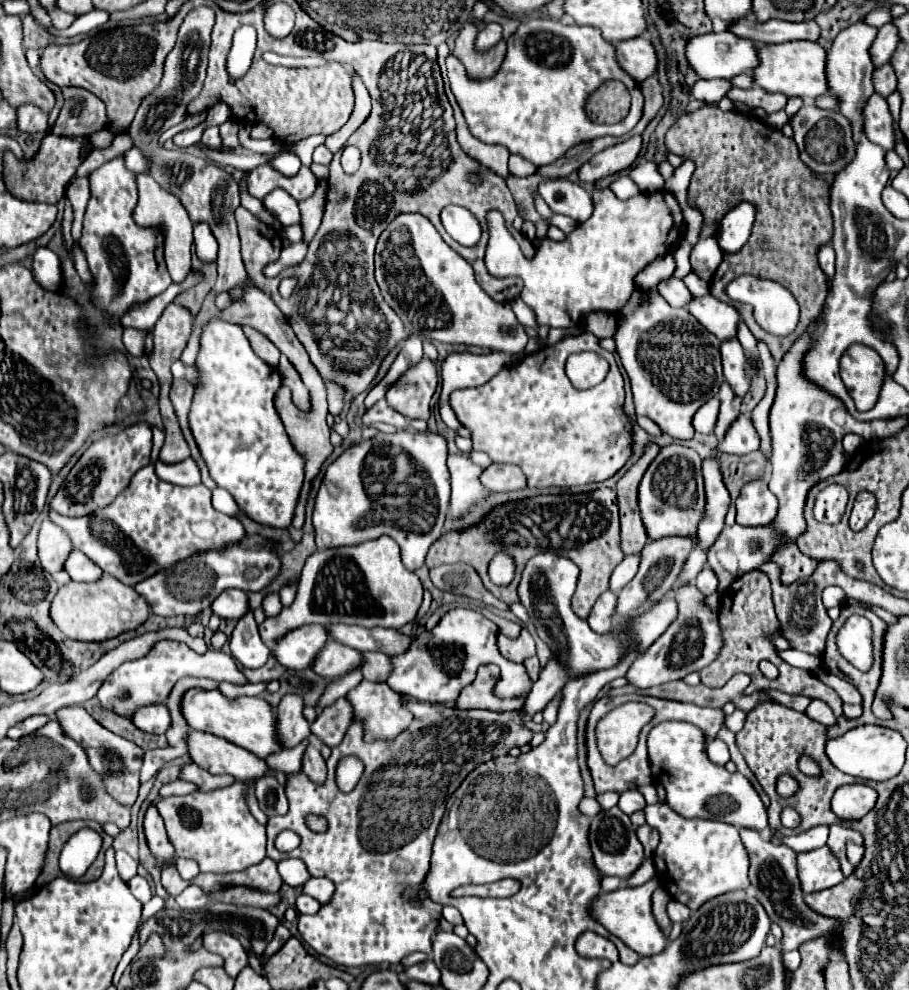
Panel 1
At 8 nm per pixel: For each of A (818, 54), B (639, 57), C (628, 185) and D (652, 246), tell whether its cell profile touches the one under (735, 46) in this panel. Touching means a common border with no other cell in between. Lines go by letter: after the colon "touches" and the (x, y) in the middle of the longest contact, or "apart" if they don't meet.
A: touches (758, 59)
B: apart
C: apart
D: apart

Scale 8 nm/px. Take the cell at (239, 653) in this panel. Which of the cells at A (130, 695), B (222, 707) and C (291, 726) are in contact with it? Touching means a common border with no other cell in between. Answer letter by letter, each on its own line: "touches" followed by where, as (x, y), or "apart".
A: touches (235, 660)
B: apart
C: apart

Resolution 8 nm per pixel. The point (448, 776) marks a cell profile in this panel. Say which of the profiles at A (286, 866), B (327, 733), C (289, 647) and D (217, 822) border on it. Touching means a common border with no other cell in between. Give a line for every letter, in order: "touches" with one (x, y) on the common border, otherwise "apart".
A: touches (301, 860)
B: touches (344, 735)
C: apart
D: touches (265, 841)

